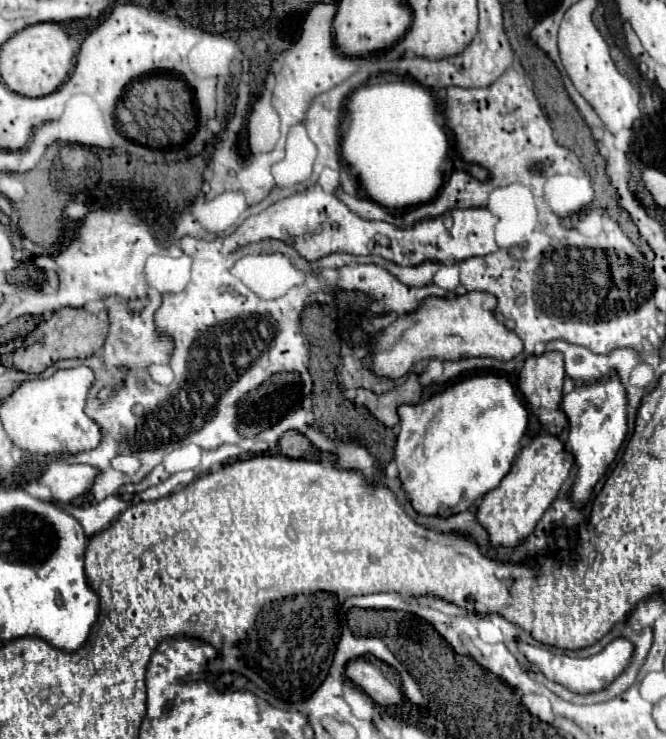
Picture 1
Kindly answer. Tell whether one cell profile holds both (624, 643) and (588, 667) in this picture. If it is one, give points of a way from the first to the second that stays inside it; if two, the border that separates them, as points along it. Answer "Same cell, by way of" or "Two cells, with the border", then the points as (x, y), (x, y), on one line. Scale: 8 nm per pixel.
Same cell, by way of (607, 660)

